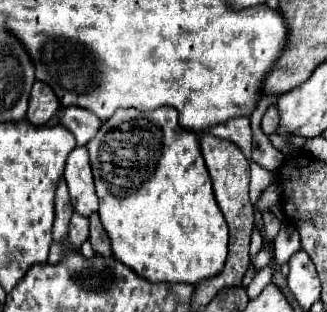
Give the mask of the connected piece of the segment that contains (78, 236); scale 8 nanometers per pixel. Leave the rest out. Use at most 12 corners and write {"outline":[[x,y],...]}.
{"outline":[[74,213],[68,229],[68,247],[80,249],[88,239],[88,219]]}

